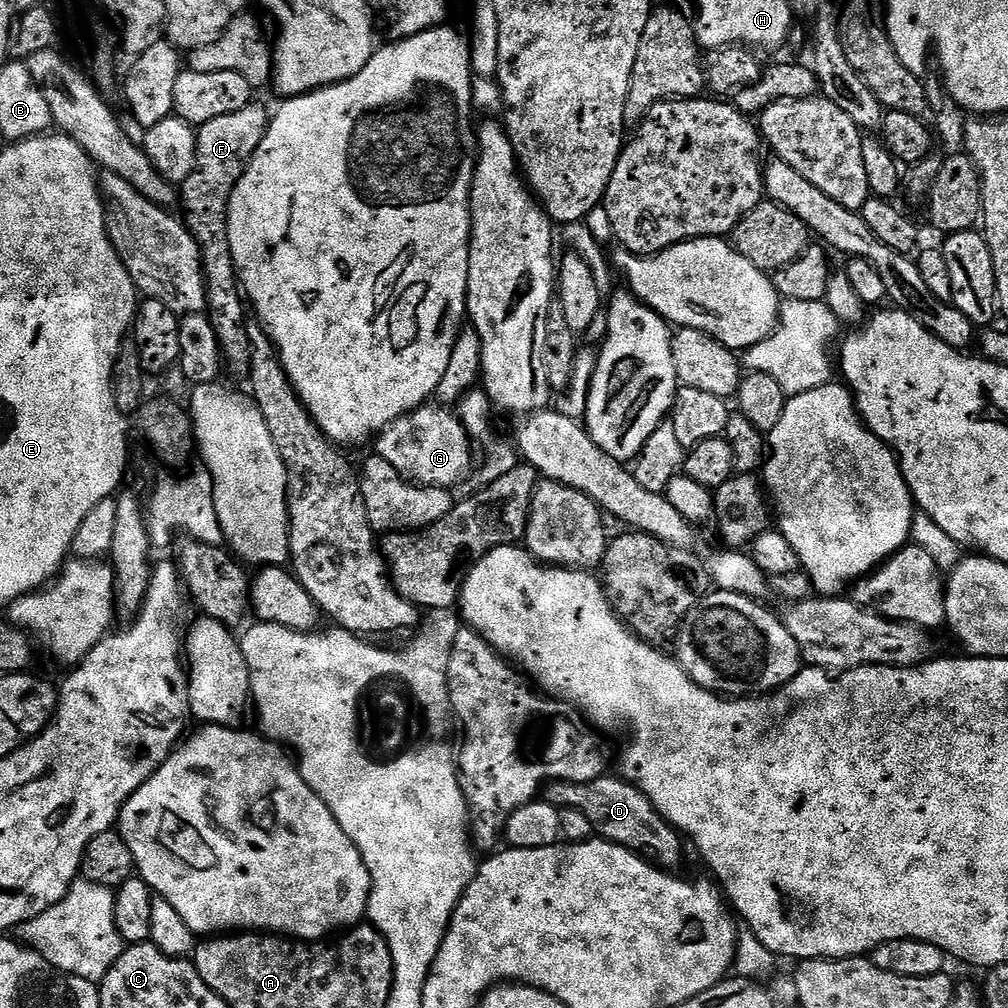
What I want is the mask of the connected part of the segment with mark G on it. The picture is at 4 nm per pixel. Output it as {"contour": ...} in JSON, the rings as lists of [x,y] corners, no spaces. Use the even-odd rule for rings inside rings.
{"contour":[[[448,406],[415,408],[375,437],[375,451],[413,484],[455,489],[455,484],[472,468],[474,443],[459,415]]]}

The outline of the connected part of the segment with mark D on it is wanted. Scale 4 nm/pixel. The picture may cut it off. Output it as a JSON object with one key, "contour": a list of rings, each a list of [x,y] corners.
{"contour":[[[616,774],[599,776],[594,782],[566,782],[553,780],[545,787],[543,799],[555,808],[578,808],[590,818],[593,833],[599,839],[621,844],[632,852],[652,848],[655,863],[664,870],[676,870],[684,860],[684,844],[681,833],[677,832],[667,820],[660,817],[655,806],[628,780]]]}

